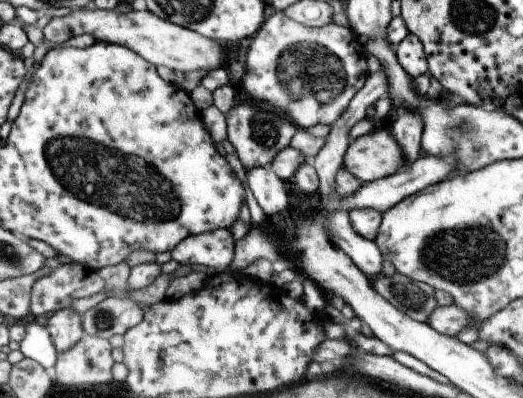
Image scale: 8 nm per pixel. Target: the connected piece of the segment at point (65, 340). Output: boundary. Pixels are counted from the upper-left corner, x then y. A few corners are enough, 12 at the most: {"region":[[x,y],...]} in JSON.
{"region":[[72,307],[54,312],[46,327],[58,354],[85,335]]}

